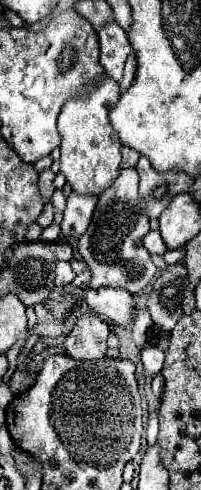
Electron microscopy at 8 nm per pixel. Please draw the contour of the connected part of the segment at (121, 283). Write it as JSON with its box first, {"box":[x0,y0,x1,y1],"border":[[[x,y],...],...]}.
{"box":[79,167,157,293],"border":[[[129,167],[129,169],[123,169],[121,175],[117,177],[117,181],[99,195],[91,225],[89,225],[87,233],[79,239],[79,253],[91,271],[89,287],[123,287],[131,293],[143,291],[143,287],[157,273],[157,267],[153,265],[149,251],[143,247],[143,237],[147,233],[149,233],[149,217],[145,215],[145,209],[139,205],[139,175],[137,175],[135,167]]]}

